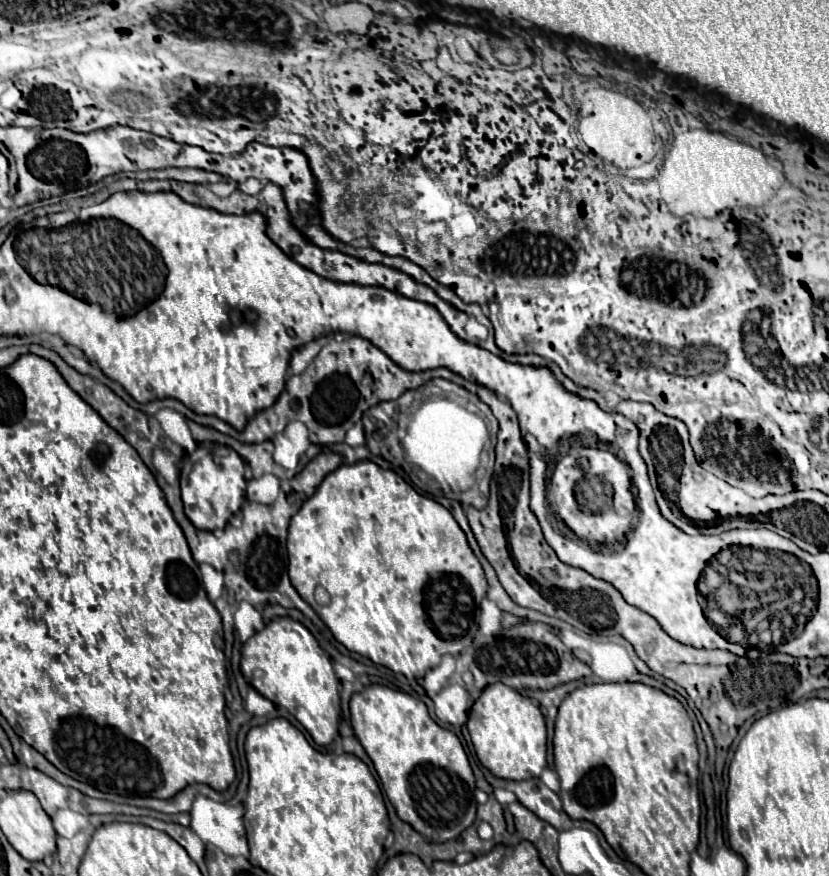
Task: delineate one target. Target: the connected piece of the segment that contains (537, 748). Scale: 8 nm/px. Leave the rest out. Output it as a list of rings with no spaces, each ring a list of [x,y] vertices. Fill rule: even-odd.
[[[501,682],[483,688],[481,696],[469,710],[467,730],[471,734],[471,742],[479,762],[499,778],[535,778],[545,768],[547,732],[541,710],[533,706],[529,698],[521,696]]]

